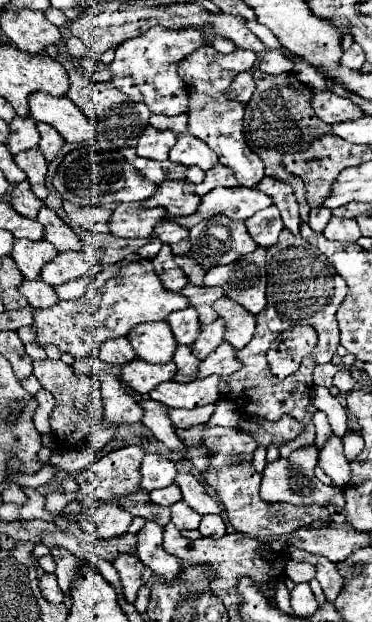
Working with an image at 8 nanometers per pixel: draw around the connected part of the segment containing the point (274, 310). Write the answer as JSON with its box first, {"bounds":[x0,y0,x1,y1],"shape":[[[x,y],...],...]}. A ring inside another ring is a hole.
{"bounds":[220,229,346,459],"shape":[[[288,229],[280,233],[280,239],[276,245],[272,245],[266,253],[266,271],[268,271],[268,289],[266,289],[266,299],[268,305],[260,315],[256,315],[256,333],[252,341],[242,347],[236,357],[244,363],[240,371],[236,371],[230,377],[224,377],[220,383],[220,393],[224,393],[226,399],[234,401],[240,411],[248,411],[248,415],[258,415],[266,417],[268,421],[276,421],[282,415],[292,415],[298,421],[306,425],[304,435],[296,437],[294,441],[288,441],[280,445],[280,455],[288,459],[288,455],[300,447],[314,445],[314,423],[312,415],[306,411],[310,405],[310,393],[312,393],[312,371],[316,365],[332,361],[338,341],[340,341],[340,329],[336,323],[336,309],[346,297],[346,283],[344,279],[336,273],[336,269],[324,259],[316,247],[312,247],[308,241],[304,241],[300,235],[292,235]],[[292,325],[312,325],[318,331],[318,349],[306,357],[306,363],[300,365],[300,369],[286,377],[286,379],[276,379],[268,367],[266,361],[266,351],[272,345],[272,341],[286,331]]]}

